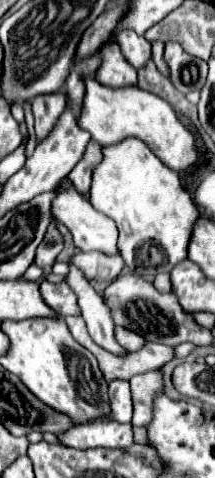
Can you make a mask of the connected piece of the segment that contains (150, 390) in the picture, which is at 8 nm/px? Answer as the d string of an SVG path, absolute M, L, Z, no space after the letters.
M157 368L137 374L129 382L133 392L133 426L147 426L149 420L153 420L153 396L165 392L163 370Z

